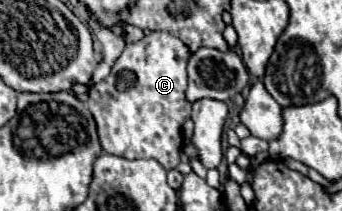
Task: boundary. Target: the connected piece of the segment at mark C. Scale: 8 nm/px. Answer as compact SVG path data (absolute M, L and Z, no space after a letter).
M151 32L143 40L135 44L127 44L119 60L115 62L111 74L97 82L89 90L87 98L87 108L91 110L95 122L97 122L97 132L101 140L101 148L107 154L121 156L127 160L135 158L153 158L167 170L175 168L179 164L179 150L183 146L181 138L181 124L185 118L191 114L191 104L185 100L185 86L187 86L187 60L189 60L189 50L187 46L171 36L169 32Z

